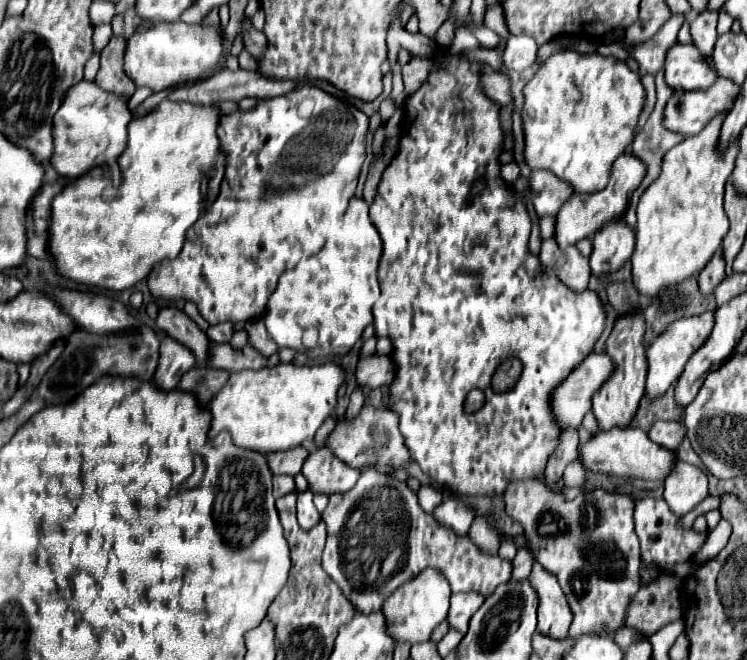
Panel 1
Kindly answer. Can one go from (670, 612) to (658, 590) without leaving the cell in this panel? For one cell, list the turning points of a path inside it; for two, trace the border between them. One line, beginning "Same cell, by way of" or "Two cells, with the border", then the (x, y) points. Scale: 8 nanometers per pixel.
Same cell, by way of (659, 603)

